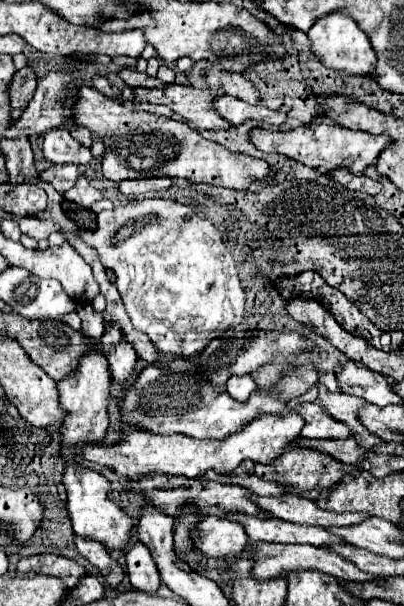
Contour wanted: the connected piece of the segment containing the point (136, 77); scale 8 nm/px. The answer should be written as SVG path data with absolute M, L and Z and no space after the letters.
M121 68L119 76L129 86L133 86L133 88L137 88L137 86L145 86L145 88L167 88L167 84L161 82L159 78L151 78L145 72L137 72L137 70L131 70L131 68Z

